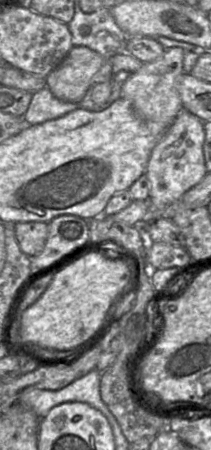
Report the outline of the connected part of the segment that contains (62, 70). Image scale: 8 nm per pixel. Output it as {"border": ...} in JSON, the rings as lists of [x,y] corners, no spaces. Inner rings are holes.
{"border":[[[72,46],[61,63],[45,78],[46,86],[62,101],[79,102],[104,60],[104,57],[88,47]]]}

